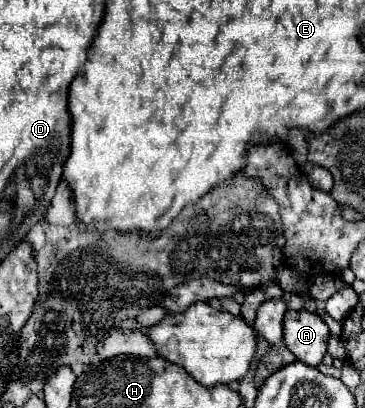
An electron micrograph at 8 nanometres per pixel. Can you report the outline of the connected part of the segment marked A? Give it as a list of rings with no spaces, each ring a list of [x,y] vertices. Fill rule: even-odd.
[[[288,309],[284,317],[284,343],[306,365],[316,367],[328,351],[328,325],[306,309]]]

